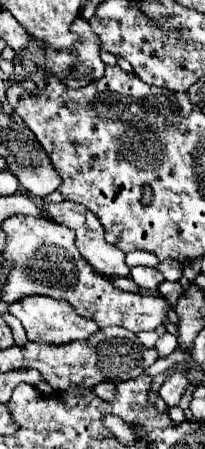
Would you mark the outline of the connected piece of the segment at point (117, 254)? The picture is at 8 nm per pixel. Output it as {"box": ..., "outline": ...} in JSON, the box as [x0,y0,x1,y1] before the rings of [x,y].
{"box":[41,202,129,276],"outline":[[[43,202],[41,204],[43,212],[47,214],[47,218],[51,218],[53,222],[61,224],[61,226],[67,226],[69,230],[73,230],[77,234],[77,250],[81,252],[81,256],[103,276],[129,276],[129,266],[125,264],[125,254],[113,246],[113,244],[107,244],[105,242],[105,234],[103,234],[103,226],[101,222],[91,214],[91,210],[87,210],[85,206],[79,206],[79,204],[73,204],[73,202]]]}

